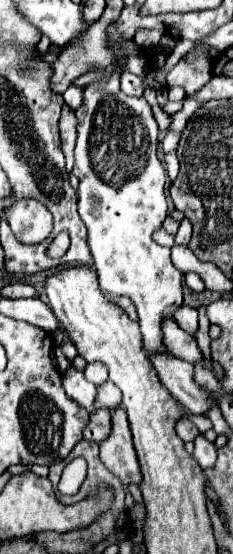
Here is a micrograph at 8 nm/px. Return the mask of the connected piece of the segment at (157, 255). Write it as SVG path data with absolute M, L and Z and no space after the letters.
M112 64L106 72L116 74L88 84L84 88L84 104L76 110L78 140L72 174L80 178L76 190L78 212L88 230L88 246L100 288L110 296L128 296L138 310L146 350L164 352L164 346L152 348L148 342L158 340L162 344L160 322L170 318L174 308L182 306L184 274L172 266L170 248L160 246L152 238L168 216L164 194L166 170L156 156L158 124L144 98L122 94L118 66Z

